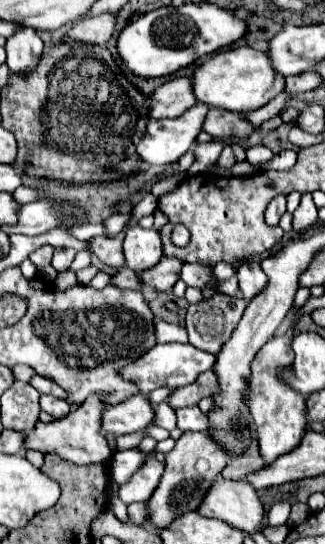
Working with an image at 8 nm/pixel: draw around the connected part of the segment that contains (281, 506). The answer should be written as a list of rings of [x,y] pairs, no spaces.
[[[277,502],[269,510],[267,518],[269,526],[280,526],[287,522],[291,512],[288,502]]]

